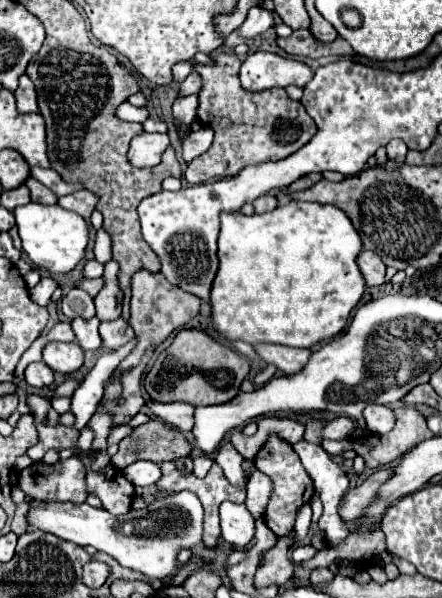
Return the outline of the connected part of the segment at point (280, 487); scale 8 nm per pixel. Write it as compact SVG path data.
M270 436L266 446L254 458L254 462L256 462L258 470L264 472L266 476L270 476L272 482L274 482L274 494L272 494L272 498L268 502L268 510L266 510L264 522L270 526L270 530L276 536L284 536L284 534L292 532L298 508L308 504L310 498L314 496L312 480L308 478L308 472L300 464L300 458L296 458L296 452L292 450L292 446L288 442L284 442L284 440L280 440L278 436Z

